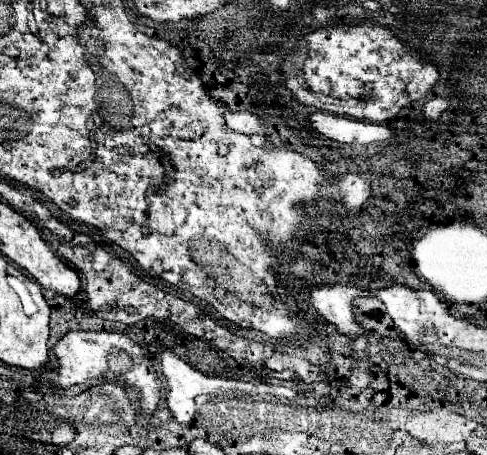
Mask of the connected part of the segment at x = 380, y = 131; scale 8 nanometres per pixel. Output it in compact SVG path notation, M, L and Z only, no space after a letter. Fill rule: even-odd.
M328 112L312 114L312 128L324 134L330 140L338 140L344 144L370 144L388 140L392 136L392 130L382 124L372 122L360 122L346 116L336 116Z

